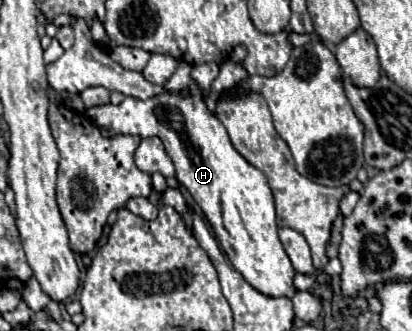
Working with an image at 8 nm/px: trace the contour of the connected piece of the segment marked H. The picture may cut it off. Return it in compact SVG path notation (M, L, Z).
M180 62L178 66L174 76L164 84L162 94L148 100L128 96L118 106L106 104L90 108L88 116L98 128L112 128L116 134L134 134L140 138L158 136L176 166L176 180L202 208L232 266L258 292L272 298L292 298L296 294L296 270L278 238L274 198L268 180L234 150L224 124L206 108L204 92L192 84L192 66L188 62Z

